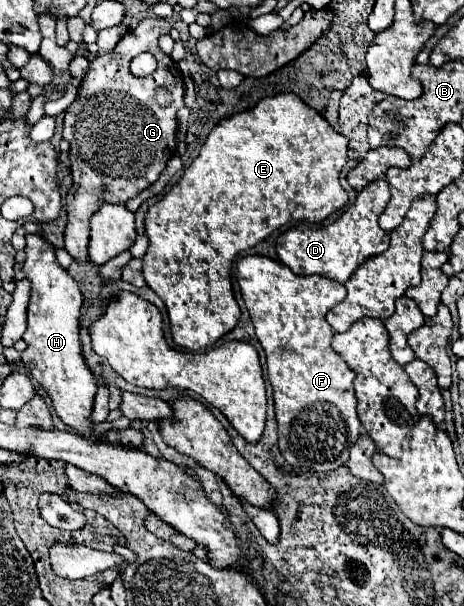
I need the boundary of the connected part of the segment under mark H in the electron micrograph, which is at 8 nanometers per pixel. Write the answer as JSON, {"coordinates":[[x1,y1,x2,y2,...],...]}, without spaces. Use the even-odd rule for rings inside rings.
{"coordinates":[[26,235,26,261,24,261,22,269,32,283,30,305,28,305,28,329,22,337,28,347,22,353,22,363,30,371,30,377,34,381,38,381,42,385,42,389,48,393,48,397,52,399,52,407,54,407,56,415,70,429,74,429,76,433,80,433,88,441,104,441,102,435,94,433,92,421,88,421,88,417,92,415,92,407,94,407,94,395,98,389,98,379,92,375,92,371,88,369,88,365,84,363,84,357,82,357,82,345,80,345,82,295,80,295,80,289,78,289,76,281,68,275,68,271,56,263,54,247,38,235]]}

